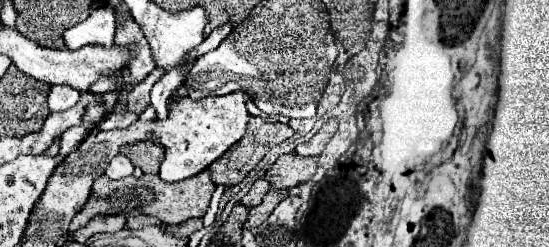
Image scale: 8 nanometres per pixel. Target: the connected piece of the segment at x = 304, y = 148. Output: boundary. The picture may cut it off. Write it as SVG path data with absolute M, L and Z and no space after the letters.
M337 118L327 120L327 122L323 124L323 128L321 128L309 142L297 144L295 152L297 152L299 156L319 156L319 154L325 150L327 142L329 142L329 140L333 138L333 134L337 132L337 124L339 124Z

